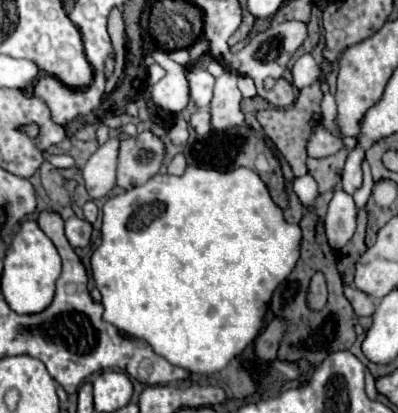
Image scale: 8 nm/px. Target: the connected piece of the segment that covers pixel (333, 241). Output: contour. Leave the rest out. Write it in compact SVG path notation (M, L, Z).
M336 188L334 198L330 200L328 214L326 214L326 236L334 250L342 250L356 232L356 216L358 208L350 194L342 188Z

